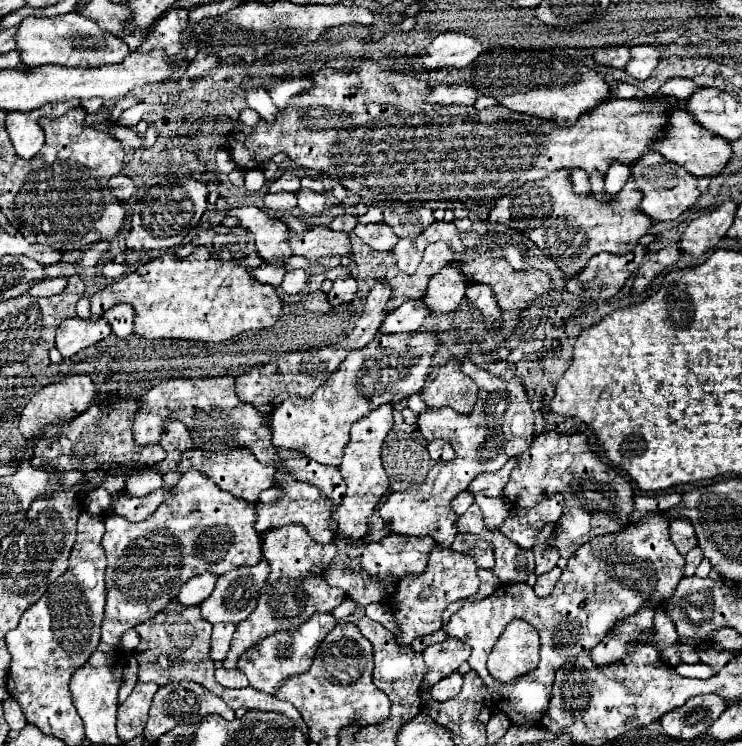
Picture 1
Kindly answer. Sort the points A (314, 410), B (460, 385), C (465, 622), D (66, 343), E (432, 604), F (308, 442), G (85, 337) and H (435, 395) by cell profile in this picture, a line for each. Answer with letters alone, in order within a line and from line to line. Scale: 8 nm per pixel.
A F
B H
C
D G
E

